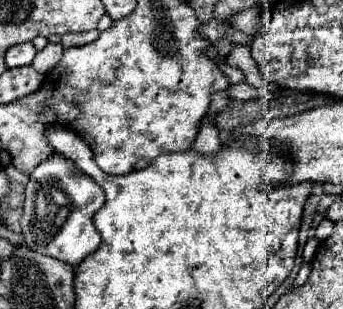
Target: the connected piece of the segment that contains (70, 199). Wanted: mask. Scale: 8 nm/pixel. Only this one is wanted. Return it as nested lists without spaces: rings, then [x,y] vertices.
[[[57,153],[57,159],[49,159],[49,163],[41,163],[33,171],[25,189],[21,229],[29,249],[77,267],[85,257],[95,253],[101,243],[93,215],[103,207],[105,195],[89,175],[81,171],[77,175],[69,175],[73,169],[77,169],[77,165]]]

